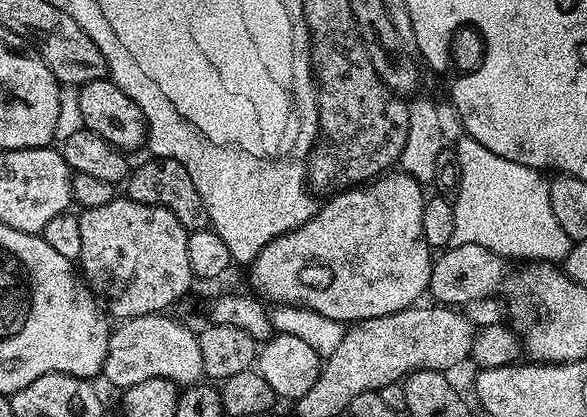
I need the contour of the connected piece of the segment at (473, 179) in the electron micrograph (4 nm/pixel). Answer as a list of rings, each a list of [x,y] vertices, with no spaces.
[[[462,135],[454,150],[459,160],[460,184],[453,198],[455,212],[454,235],[449,246],[459,247],[461,244],[479,244],[488,251],[495,252],[506,260],[521,258],[526,262],[561,262],[569,255],[571,239],[559,228],[559,220],[555,220],[555,212],[551,212],[548,177],[540,170],[532,170],[526,165],[504,160],[495,155],[483,144],[469,135]]]

